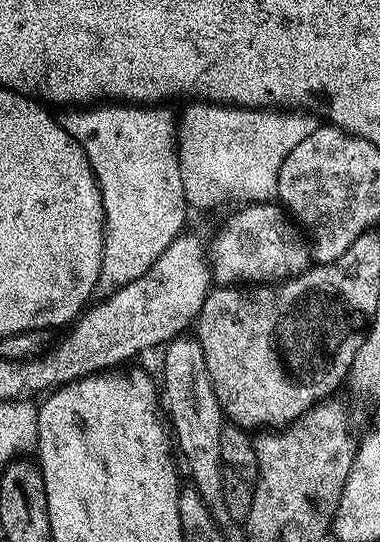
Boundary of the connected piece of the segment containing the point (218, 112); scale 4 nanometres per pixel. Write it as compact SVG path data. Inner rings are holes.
M206 101L190 104L184 119L177 123L177 148L181 185L186 202L193 208L207 211L229 199L243 199L248 204L266 203L276 198L279 190L279 170L289 153L309 137L321 123L314 114L303 109L260 109L228 107Z

